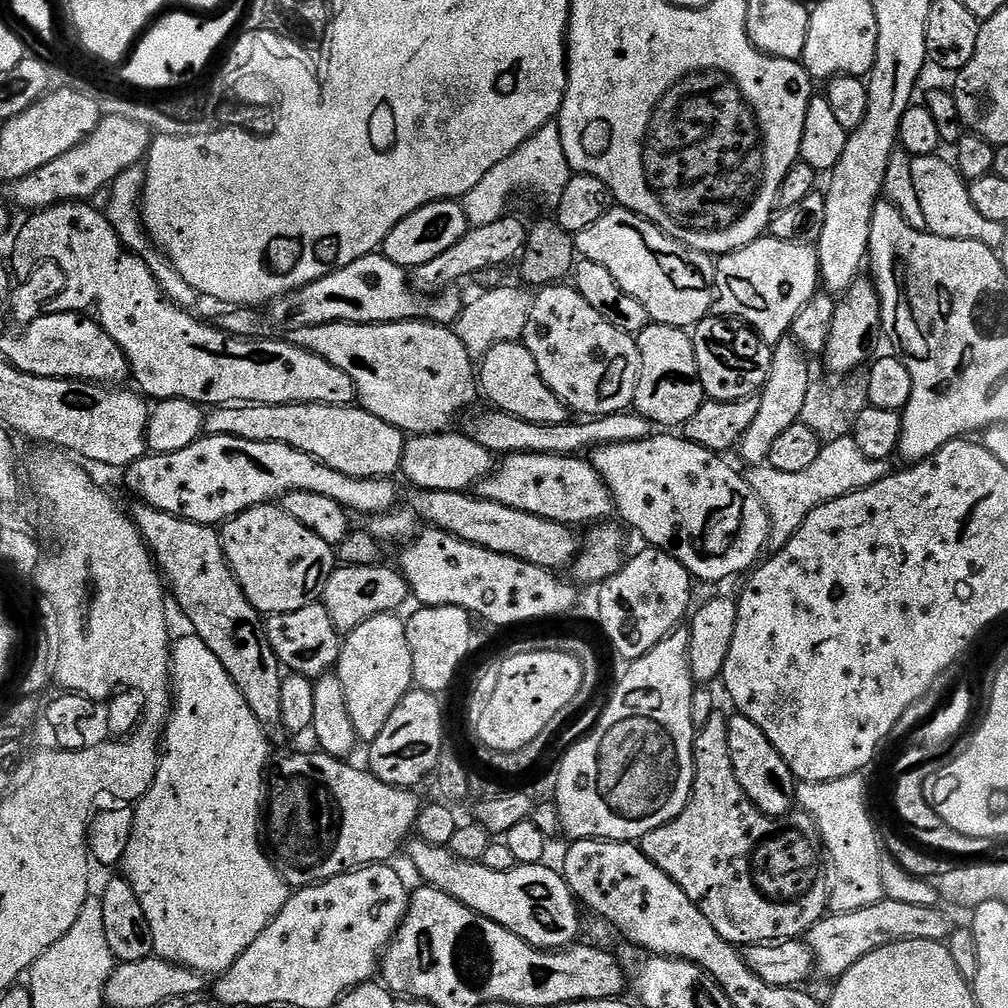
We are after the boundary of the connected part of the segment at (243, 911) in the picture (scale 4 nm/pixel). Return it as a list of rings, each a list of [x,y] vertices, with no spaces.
[[[195,634],[187,635],[172,644],[170,675],[174,685],[174,703],[162,737],[160,765],[156,777],[148,793],[134,804],[134,826],[122,861],[122,876],[130,882],[134,894],[138,894],[138,902],[142,902],[142,914],[146,914],[146,922],[152,935],[153,953],[159,959],[169,960],[180,968],[189,968],[201,974],[219,974],[226,971],[247,950],[250,942],[254,942],[254,938],[258,938],[258,934],[262,934],[262,930],[266,930],[270,921],[280,913],[282,906],[286,906],[290,886],[281,878],[280,871],[262,847],[262,805],[266,800],[266,773],[270,768],[269,733],[264,731],[258,718],[254,718],[254,710],[246,706],[242,690],[234,686],[234,678],[226,674],[226,666],[218,662],[214,650],[210,650],[210,646],[206,646],[206,642],[202,642],[202,638]]]

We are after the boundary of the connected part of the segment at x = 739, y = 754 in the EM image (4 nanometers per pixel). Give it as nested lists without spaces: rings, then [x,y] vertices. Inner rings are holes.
[[[739,714],[728,716],[728,737],[726,742],[730,742],[730,762],[734,762],[734,774],[738,778],[738,786],[742,786],[744,793],[762,810],[762,814],[773,818],[781,818],[787,814],[791,808],[797,807],[796,787],[798,781],[796,775],[786,766],[782,754],[774,750],[774,742],[750,722],[750,718]]]

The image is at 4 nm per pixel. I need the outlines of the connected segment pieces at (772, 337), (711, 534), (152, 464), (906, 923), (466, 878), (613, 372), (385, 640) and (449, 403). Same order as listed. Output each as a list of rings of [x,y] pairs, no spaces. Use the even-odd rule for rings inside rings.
[[[765,234],[717,261],[713,313],[742,320],[766,343],[775,346],[791,333],[798,310],[814,298],[821,284],[820,259],[813,245],[782,242]]]
[[[653,434],[638,442],[618,442],[617,444],[602,444],[598,448],[591,449],[590,463],[598,470],[598,474],[606,482],[606,486],[612,495],[612,502],[615,511],[620,512],[620,516],[641,536],[645,545],[658,548],[662,552],[671,552],[674,559],[687,570],[697,581],[700,582],[721,582],[728,580],[731,576],[743,577],[749,570],[757,567],[758,561],[765,555],[764,547],[767,549],[770,544],[772,534],[772,523],[768,517],[768,512],[764,509],[763,502],[758,498],[755,490],[748,485],[747,479],[743,475],[739,476],[725,457],[719,452],[711,452],[694,442],[690,442],[680,434]]]
[[[205,434],[190,446],[186,446],[186,450],[178,450],[174,454],[146,454],[141,460],[135,460],[133,464],[128,465],[123,476],[129,490],[140,499],[137,501],[143,502],[147,507],[157,508],[166,514],[174,514],[183,520],[213,526],[223,525],[247,508],[257,508],[259,504],[267,504],[283,497],[286,492],[298,490],[334,498],[334,502],[348,509],[349,513],[361,512],[362,515],[368,516],[367,518],[375,518],[390,512],[401,503],[395,479],[382,476],[354,478],[350,474],[342,474],[326,466],[326,462],[302,450],[294,450],[294,446],[286,446],[282,442],[254,442],[237,436]]]
[[[883,898],[852,913],[826,914],[806,933],[815,975],[835,982],[854,966],[854,962],[866,958],[866,954],[899,940],[947,941],[954,931],[954,923],[943,910],[940,906],[910,905]]]
[[[419,838],[411,839],[407,843],[407,852],[413,866],[429,887],[450,894],[468,909],[490,918],[492,922],[498,922],[500,926],[522,938],[528,945],[544,951],[559,951],[574,944],[581,937],[579,936],[579,903],[566,883],[563,873],[546,866],[547,863],[519,864],[508,871],[496,871],[482,862],[470,863],[468,860],[458,858],[449,847],[426,843]]]
[[[549,286],[535,293],[536,301],[532,309],[527,309],[527,320],[524,326],[522,342],[534,354],[534,362],[542,382],[554,390],[566,407],[573,413],[581,412],[584,418],[613,416],[615,412],[623,412],[633,407],[636,398],[636,387],[640,377],[640,351],[636,345],[636,336],[630,332],[618,330],[618,326],[610,326],[582,294],[578,294],[572,286]]]
[[[396,614],[371,616],[342,640],[340,660],[334,672],[342,682],[346,710],[350,710],[350,722],[354,722],[356,739],[360,742],[378,738],[390,714],[394,714],[394,706],[398,706],[405,694],[414,688],[406,624],[398,617]]]
[[[403,320],[393,324],[330,322],[318,326],[293,328],[290,332],[290,342],[302,350],[310,350],[314,354],[318,354],[318,358],[326,358],[326,362],[330,362],[330,366],[338,366],[338,370],[342,370],[342,374],[346,374],[350,377],[350,382],[354,382],[359,407],[366,409],[370,414],[374,414],[374,418],[382,418],[382,422],[394,426],[398,431],[405,434],[421,436],[422,434],[449,431],[455,425],[452,423],[475,402],[476,396],[478,400],[478,372],[474,367],[474,357],[466,350],[466,346],[462,346],[462,338],[458,338],[458,334],[451,327],[442,324],[434,324],[427,320]]]

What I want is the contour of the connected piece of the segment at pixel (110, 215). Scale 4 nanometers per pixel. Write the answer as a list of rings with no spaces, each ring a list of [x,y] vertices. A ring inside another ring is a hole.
[[[136,166],[127,168],[125,172],[118,174],[118,178],[112,181],[110,187],[112,197],[108,202],[106,215],[110,226],[114,226],[116,237],[119,238],[127,251],[133,254],[142,254],[142,258],[148,264],[148,269],[154,274],[158,286],[168,299],[174,301],[179,308],[195,309],[198,293],[194,290],[194,286],[190,286],[190,282],[186,282],[186,278],[182,278],[182,274],[178,274],[176,267],[168,261],[168,257],[153,245],[142,223],[142,208],[140,205],[142,200],[141,169]]]

